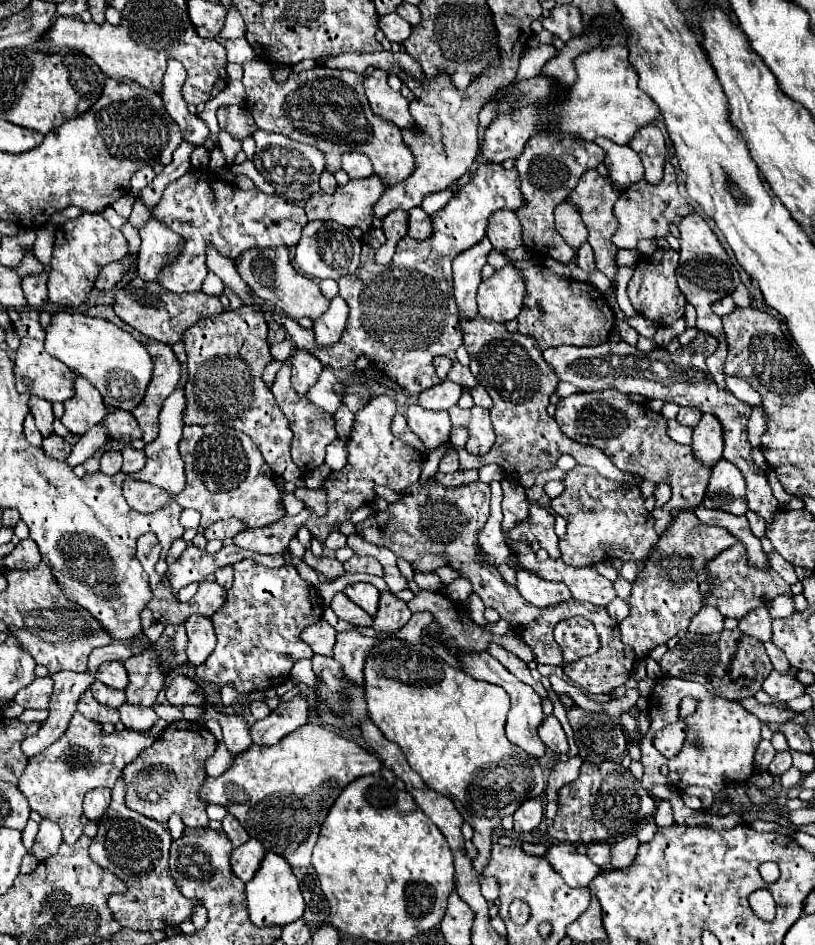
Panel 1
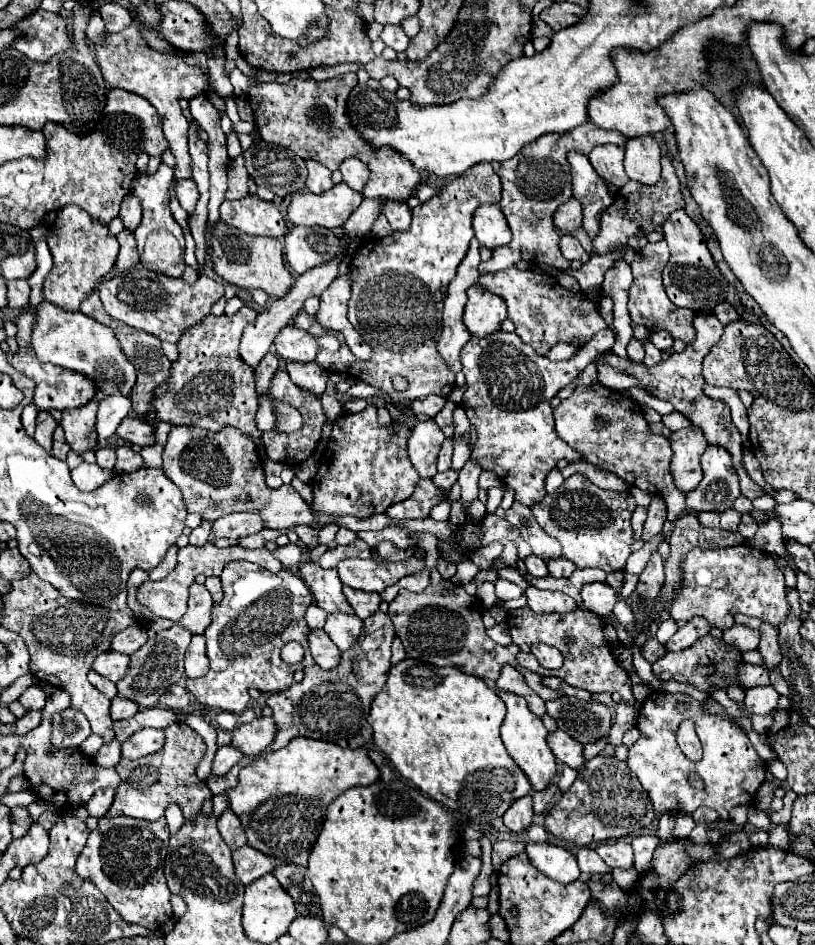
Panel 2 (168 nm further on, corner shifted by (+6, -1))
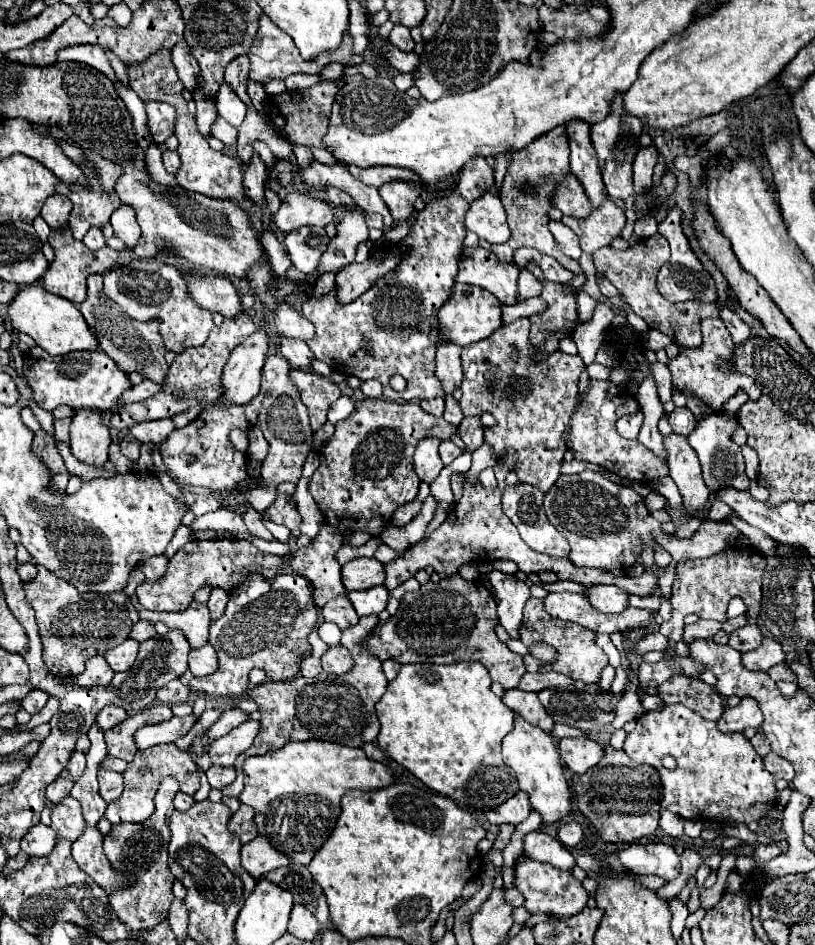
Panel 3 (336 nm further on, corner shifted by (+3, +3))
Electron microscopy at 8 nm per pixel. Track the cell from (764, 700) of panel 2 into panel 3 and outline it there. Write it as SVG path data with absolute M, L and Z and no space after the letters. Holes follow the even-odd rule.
M743 698L735 708L727 708L723 718L717 720L721 732L743 732L745 728L757 728L763 722L763 714L753 698Z

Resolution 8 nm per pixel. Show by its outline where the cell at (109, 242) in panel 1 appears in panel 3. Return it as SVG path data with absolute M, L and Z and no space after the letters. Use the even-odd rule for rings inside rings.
M67 228L65 232L51 232L49 236L49 244L53 246L55 250L55 258L49 266L49 270L45 272L43 276L43 286L45 290L49 290L51 294L57 294L57 296L63 296L67 298L69 302L73 304L81 304L85 298L87 298L87 286L85 286L85 280L89 274L105 274L107 270L111 270L117 262L117 256L119 252L117 250L111 250L109 246L93 252L89 250L83 242L77 242L73 236L71 236L71 230Z

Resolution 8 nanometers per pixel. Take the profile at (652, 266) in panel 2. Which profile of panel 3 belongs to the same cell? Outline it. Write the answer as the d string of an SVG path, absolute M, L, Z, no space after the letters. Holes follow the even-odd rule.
M653 234L649 238L639 240L637 244L629 246L627 250L613 250L611 246L605 246L593 254L593 262L595 262L597 272L601 272L625 296L631 310L639 318L643 318L649 324L649 328L661 330L663 334L671 336L681 346L699 348L703 342L699 322L701 322L701 318L707 318L707 316L719 316L719 308L717 308L717 302L703 304L699 300L671 304L659 294L659 290L655 286L655 278L657 278L657 272L663 266L663 262L667 262L669 254L671 252L669 252L667 240L661 234Z

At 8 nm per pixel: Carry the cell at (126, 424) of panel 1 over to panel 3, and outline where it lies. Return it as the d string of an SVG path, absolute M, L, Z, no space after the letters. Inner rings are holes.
M163 418L163 420L151 420L151 422L143 422L131 428L131 434L139 440L139 442L153 442L153 444L161 444L167 440L167 436L175 430L175 424L171 418Z

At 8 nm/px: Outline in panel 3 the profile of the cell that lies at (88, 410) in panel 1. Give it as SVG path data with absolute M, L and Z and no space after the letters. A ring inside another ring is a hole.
M93 410L77 412L73 416L69 436L71 436L69 448L77 460L89 466L103 468L103 464L109 460L107 448L111 444L111 436L99 412L93 412Z

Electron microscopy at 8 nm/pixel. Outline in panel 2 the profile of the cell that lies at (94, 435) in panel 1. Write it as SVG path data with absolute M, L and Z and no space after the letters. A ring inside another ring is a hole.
M122 394L98 396L98 400L100 408L96 418L96 436L98 440L104 440L116 432L118 424L122 422L122 418L126 418L132 412L132 408L130 408L130 398Z

